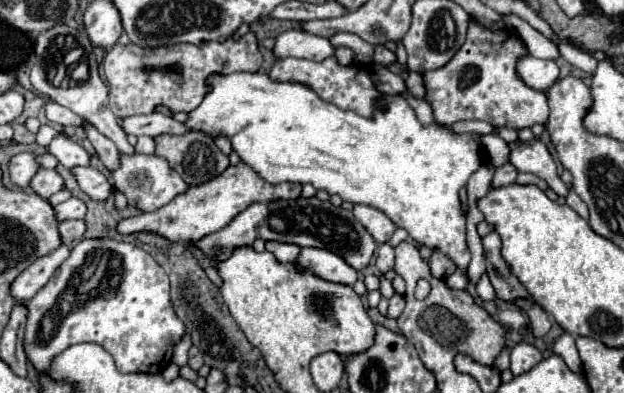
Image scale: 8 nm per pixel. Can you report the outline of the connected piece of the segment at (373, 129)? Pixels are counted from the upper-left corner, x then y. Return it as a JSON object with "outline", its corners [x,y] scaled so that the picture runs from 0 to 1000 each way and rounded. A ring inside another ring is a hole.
{"outline":[[[375,183],[375,188],[365,188],[365,193],[337,193],[337,219],[340,219],[340,234],[330,239],[327,260],[304,285],[304,300],[298,310],[298,321],[304,331],[321,331],[321,336],[330,336],[333,346],[362,346],[369,361],[372,361],[372,377],[381,387],[381,397],[397,417],[404,422],[423,458],[429,458],[433,468],[449,468],[449,463],[481,463],[481,468],[500,468],[503,478],[510,483],[522,483],[529,494],[542,494],[548,509],[558,509],[564,519],[599,519],[599,529],[612,529],[612,539],[619,539],[619,550],[625,550],[625,560],[631,560],[631,570],[638,580],[647,580],[657,606],[667,616],[667,621],[683,621],[686,631],[692,636],[705,636],[715,656],[721,656],[737,687],[747,687],[750,682],[750,667],[753,667],[753,641],[750,641],[750,626],[747,626],[747,539],[740,534],[740,514],[737,514],[737,483],[747,473],[750,453],[779,412],[772,397],[779,397],[779,382],[776,372],[769,366],[769,341],[760,341],[760,336],[750,336],[750,341],[731,341],[724,336],[721,326],[715,321],[702,321],[702,316],[689,316],[689,321],[679,321],[663,280],[657,275],[657,265],[644,249],[644,244],[625,244],[625,239],[615,239],[615,280],[609,275],[609,254],[606,254],[606,275],[603,275],[603,290],[596,300],[583,300],[571,285],[561,285],[561,280],[545,280],[542,270],[529,265],[529,260],[519,260],[516,249],[510,249],[510,239],[490,219],[490,214],[452,214],[452,209],[436,209],[426,188],[404,188],[404,183]]]}

